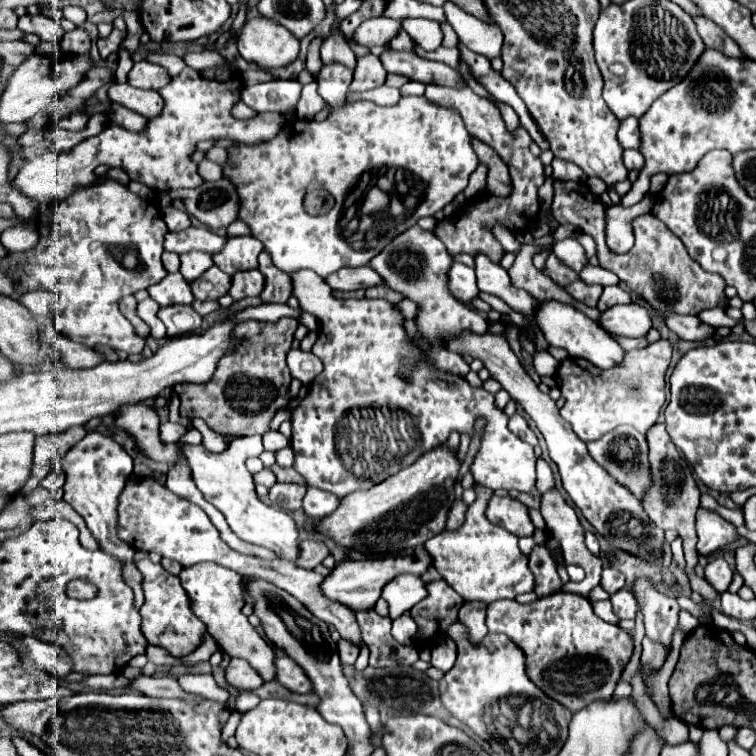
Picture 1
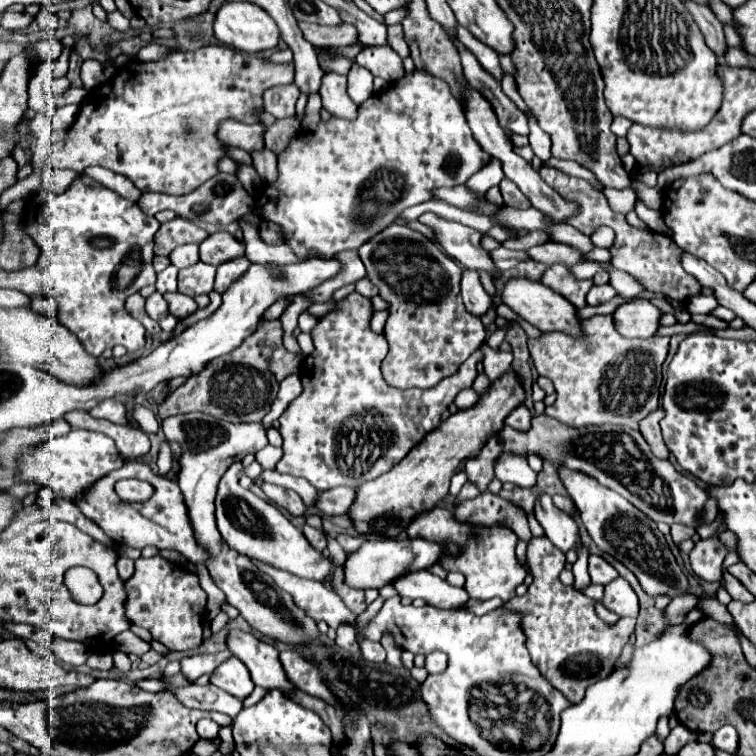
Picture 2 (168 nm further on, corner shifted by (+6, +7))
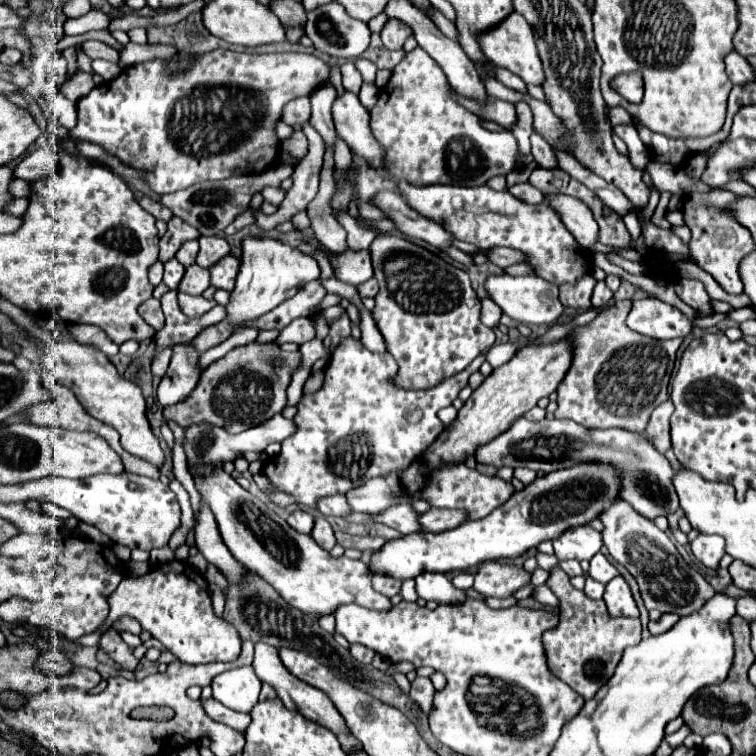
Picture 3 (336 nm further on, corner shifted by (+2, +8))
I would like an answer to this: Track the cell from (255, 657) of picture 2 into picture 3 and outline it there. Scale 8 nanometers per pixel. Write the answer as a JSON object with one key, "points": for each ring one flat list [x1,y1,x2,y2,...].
{"points":[[256,642,256,652,254,652,254,662,252,662,252,666,254,666,256,676,258,676,262,682,270,684,270,686,276,690,278,698,284,702,284,706,286,706,288,710,296,710,296,712,300,712,302,716,306,716,306,718,310,718,310,720,314,720,314,722,330,728,330,730,338,736,338,740,340,740,340,744,342,744,342,748,344,748,346,752,348,752,348,750,362,748,362,744,360,744,360,742,350,734,350,730,346,728,344,718,340,716,340,712,338,712,336,708,332,708,332,702,328,700,328,696,326,696,324,692,316,690,314,686,308,686,306,682,298,680,296,676,292,676,292,674,284,668,284,664,280,664,280,656,278,656,278,650,276,650,274,646,268,646,268,644,264,644,264,642]]}

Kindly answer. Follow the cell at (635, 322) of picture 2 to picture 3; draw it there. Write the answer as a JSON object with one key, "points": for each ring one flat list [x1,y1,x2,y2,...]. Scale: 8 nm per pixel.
{"points":[[646,296,632,302,632,310,626,318,628,328,638,334,668,340,676,336,688,336,692,330,692,320,686,318,678,308,666,304,658,298]]}

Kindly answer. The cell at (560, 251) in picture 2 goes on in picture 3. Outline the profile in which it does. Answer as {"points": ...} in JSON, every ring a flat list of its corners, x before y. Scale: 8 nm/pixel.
{"points":[[492,248,486,252,488,260,502,266,502,268,508,268,512,264,520,264,524,262,524,254,522,252,516,252,512,248]]}

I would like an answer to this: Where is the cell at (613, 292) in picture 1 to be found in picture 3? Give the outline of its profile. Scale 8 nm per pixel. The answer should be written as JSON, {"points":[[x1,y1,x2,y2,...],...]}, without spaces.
{"points":[[598,282,594,288,594,294,592,294,592,306,604,308,610,300,612,300,612,290,604,282]]}

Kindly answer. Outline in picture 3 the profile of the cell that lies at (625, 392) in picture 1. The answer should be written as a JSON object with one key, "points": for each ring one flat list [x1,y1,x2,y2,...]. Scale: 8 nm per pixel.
{"points":[[622,300,602,308,594,322,574,328,564,338,572,346,572,364,556,390,556,418,568,418,586,428,624,428,642,434,652,410,668,400,670,372,682,340,652,340,632,332,624,324,630,304]]}

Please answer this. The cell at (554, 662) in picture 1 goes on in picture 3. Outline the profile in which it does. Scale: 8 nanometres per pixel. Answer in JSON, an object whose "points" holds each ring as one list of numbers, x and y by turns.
{"points":[[560,566,550,570,546,586,550,586,550,590,560,602,558,626,546,630,542,636,548,668,554,676,564,680,570,688,574,688,582,698,588,700,598,692,600,686,610,680,616,670,616,664,622,658,624,648,641,641,640,618,610,616,604,600,590,600,582,590,576,590,570,584,568,574]]}

